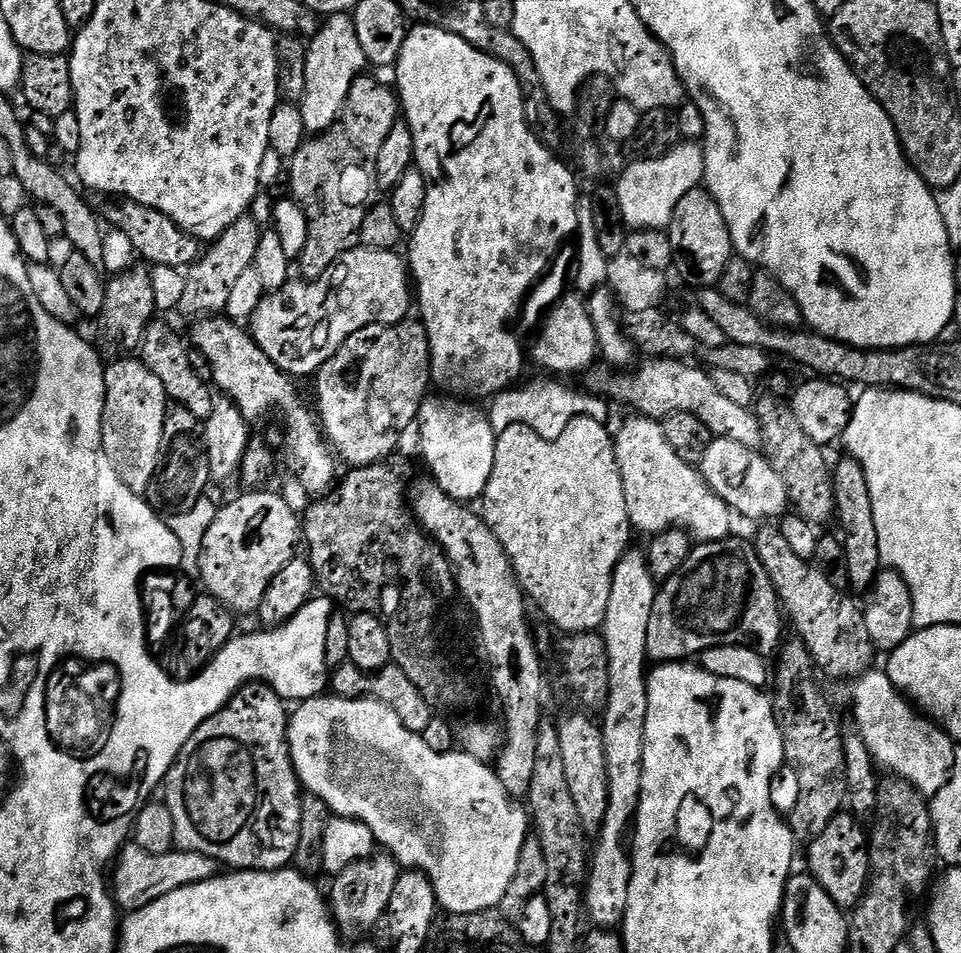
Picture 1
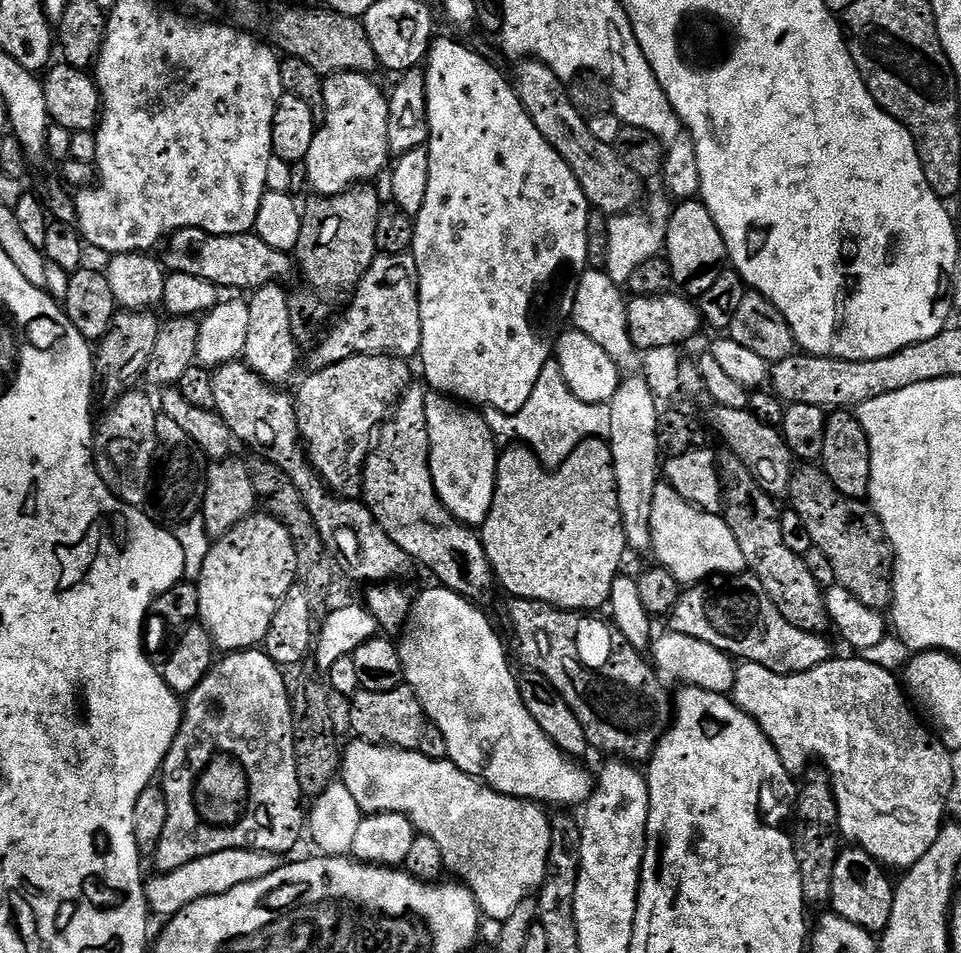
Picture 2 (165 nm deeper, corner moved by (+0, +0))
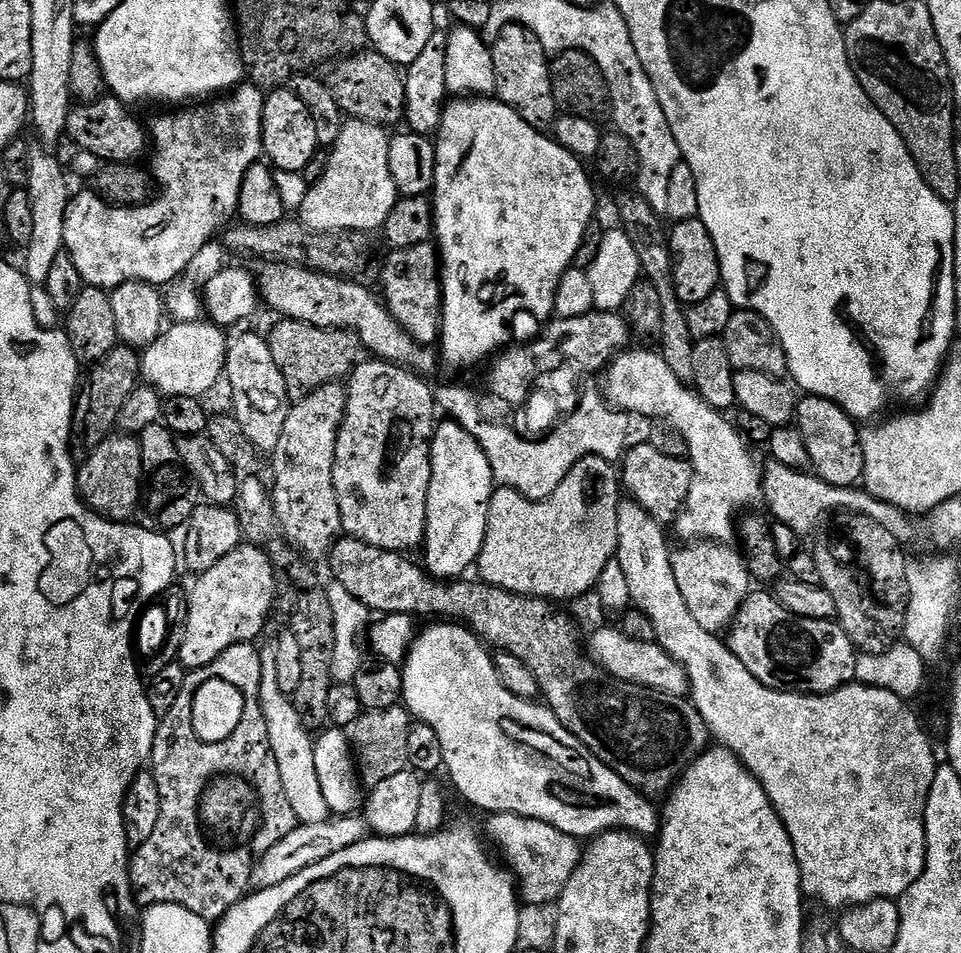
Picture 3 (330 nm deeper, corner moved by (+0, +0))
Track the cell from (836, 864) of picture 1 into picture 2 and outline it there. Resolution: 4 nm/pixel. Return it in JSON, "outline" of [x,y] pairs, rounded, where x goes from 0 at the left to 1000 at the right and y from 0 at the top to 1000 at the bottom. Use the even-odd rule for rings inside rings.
{"outline":[[[890,888],[879,889],[868,905],[865,956],[880,963],[880,967],[889,967],[889,972],[897,972],[902,978],[919,979],[920,973],[926,967],[930,951],[930,928],[929,924],[924,924],[923,918],[925,919],[925,916],[905,896]]]}

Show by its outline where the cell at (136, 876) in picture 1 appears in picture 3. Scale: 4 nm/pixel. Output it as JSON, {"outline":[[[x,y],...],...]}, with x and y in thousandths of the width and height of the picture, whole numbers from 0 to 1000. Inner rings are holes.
{"outline":[[[370,854],[335,858],[326,865],[309,864],[308,869],[302,871],[302,875],[283,881],[283,887],[273,896],[265,913],[262,914],[261,931],[270,934],[289,930],[289,925],[298,925],[298,921],[368,888],[373,882],[380,880],[384,873],[382,864]]]}

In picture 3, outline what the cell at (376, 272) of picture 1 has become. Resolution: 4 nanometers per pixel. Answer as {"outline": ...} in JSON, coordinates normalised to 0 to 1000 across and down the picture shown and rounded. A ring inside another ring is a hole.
{"outline":[[[453,255],[409,263],[400,277],[399,314],[408,333],[437,361],[453,362],[458,356],[458,278]]]}

